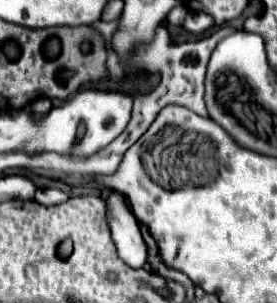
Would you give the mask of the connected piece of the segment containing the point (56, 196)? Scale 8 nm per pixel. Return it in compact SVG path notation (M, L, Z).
M38 188L35 192L34 200L45 206L51 206L55 204L60 204L69 199L69 196L60 189Z

